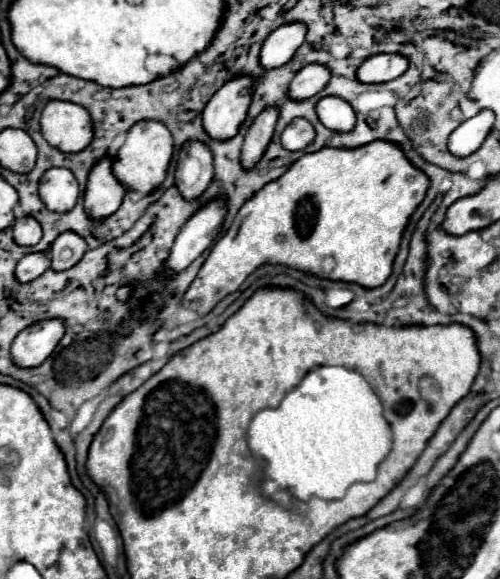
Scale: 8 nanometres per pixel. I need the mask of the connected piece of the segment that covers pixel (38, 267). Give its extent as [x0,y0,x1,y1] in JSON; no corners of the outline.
[16,253,48,283]

